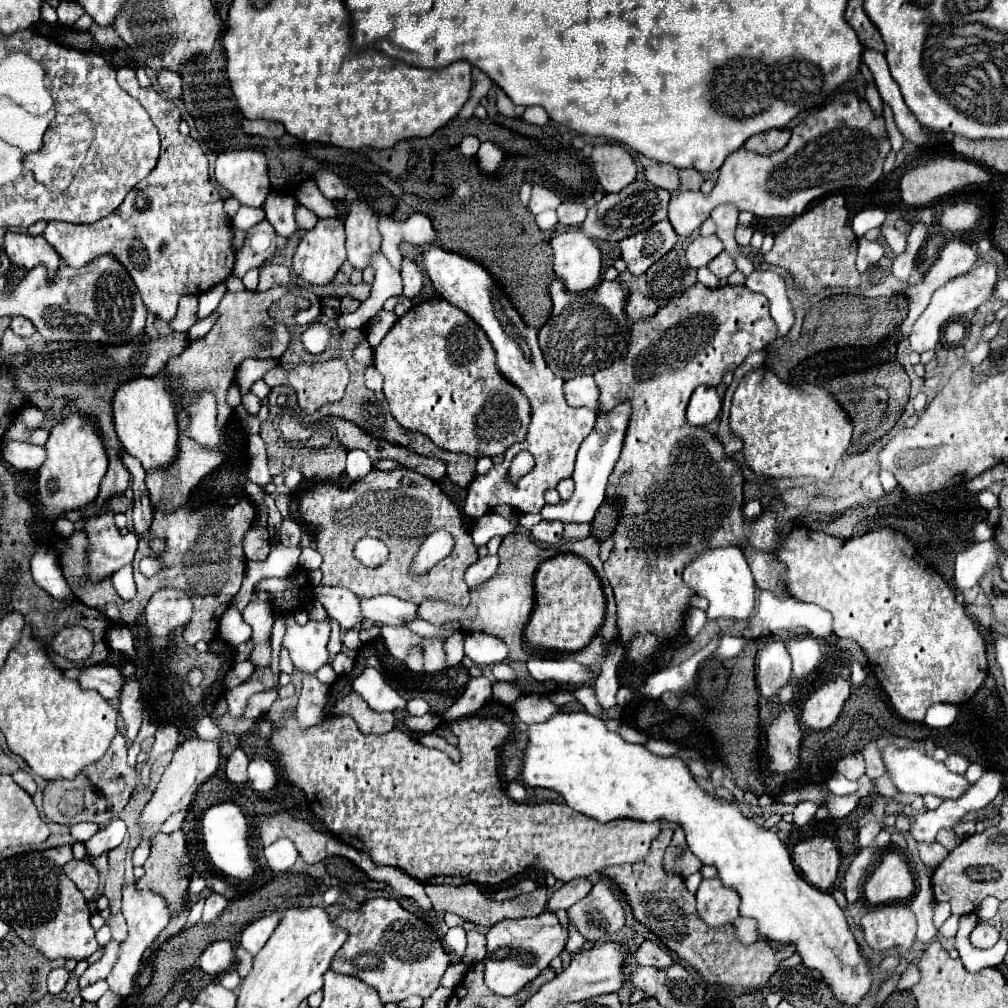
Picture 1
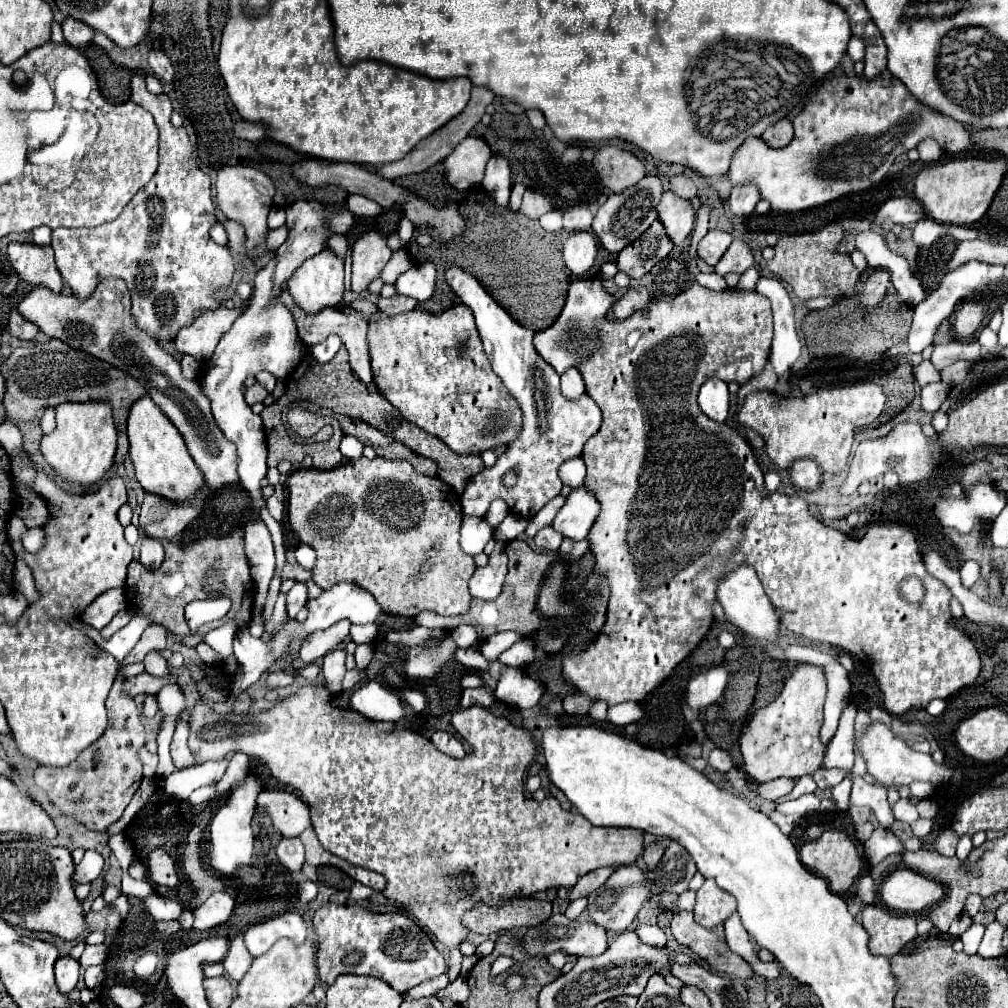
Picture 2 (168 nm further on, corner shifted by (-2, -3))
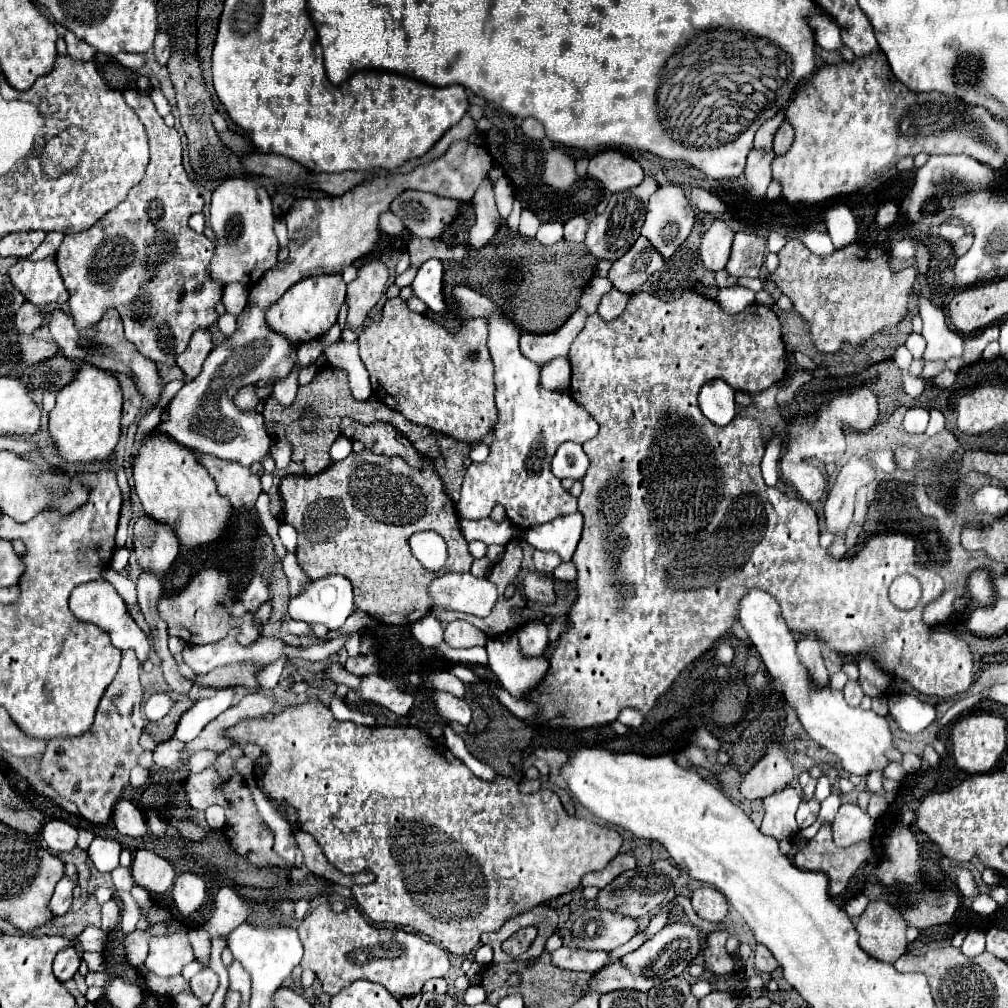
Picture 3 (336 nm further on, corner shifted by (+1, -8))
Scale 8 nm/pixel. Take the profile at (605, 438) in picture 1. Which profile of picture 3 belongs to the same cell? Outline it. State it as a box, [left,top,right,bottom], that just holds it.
[524,514,582,562]

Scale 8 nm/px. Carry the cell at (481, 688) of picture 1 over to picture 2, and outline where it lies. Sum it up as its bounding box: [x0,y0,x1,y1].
[463,687,495,707]

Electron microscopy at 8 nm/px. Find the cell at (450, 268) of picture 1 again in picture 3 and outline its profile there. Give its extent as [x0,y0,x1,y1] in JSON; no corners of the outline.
[458,318,598,530]

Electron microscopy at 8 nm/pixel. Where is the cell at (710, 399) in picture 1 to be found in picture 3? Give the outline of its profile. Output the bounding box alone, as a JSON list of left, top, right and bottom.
[698,378,736,426]

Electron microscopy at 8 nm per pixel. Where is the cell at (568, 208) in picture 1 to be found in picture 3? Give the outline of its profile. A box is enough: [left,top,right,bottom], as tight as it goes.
[564,216,588,242]

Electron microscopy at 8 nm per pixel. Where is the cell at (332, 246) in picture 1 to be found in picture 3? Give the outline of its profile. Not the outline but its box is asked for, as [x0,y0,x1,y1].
[266,274,346,346]

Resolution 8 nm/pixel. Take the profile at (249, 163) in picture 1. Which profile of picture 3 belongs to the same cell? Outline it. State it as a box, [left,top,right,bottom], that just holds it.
[210,178,278,288]

